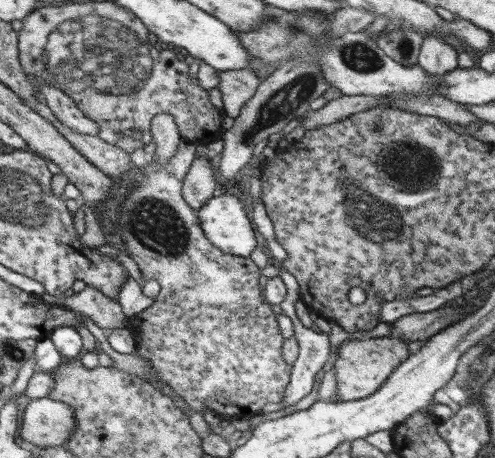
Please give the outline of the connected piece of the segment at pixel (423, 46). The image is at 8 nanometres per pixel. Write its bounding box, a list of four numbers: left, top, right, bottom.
[416,34,457,76]

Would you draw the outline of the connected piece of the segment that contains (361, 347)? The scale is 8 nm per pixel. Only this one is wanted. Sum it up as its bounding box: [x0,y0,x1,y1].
[331,336,410,401]

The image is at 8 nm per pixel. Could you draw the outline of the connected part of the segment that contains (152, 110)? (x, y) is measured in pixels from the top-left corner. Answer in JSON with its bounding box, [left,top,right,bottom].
[16,1,223,154]

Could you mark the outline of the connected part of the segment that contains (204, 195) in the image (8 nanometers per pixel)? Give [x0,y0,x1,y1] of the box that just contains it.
[181,158,215,211]

